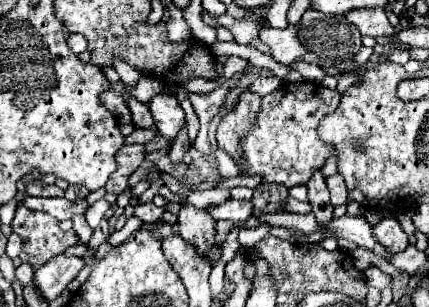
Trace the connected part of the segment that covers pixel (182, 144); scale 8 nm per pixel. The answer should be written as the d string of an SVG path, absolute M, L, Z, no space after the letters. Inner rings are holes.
M181 127L181 133L177 133L177 137L173 139L173 145L171 145L171 161L173 163L181 163L183 155L189 151L191 147L191 141L189 141L189 135L187 135L187 127Z

